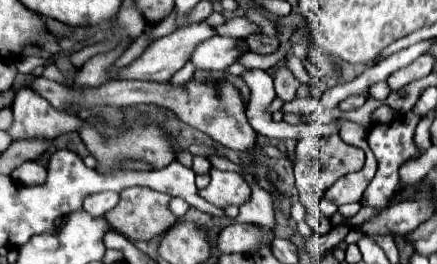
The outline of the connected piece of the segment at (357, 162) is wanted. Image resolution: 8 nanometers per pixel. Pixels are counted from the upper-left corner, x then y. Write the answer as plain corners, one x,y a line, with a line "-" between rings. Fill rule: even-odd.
338,134
324,136
324,138
312,138
312,140
299,140
296,144
293,159
295,185
298,188
299,200
306,208
308,224
318,236
326,234
330,230
330,226
332,226
330,218
322,216
322,212
318,210
318,202
323,197
324,190
330,184
334,184
340,176
344,176
348,172
356,172
362,166
364,166
364,152
360,148
354,148
354,146
346,144
-
316,160
322,164
320,170
314,166

